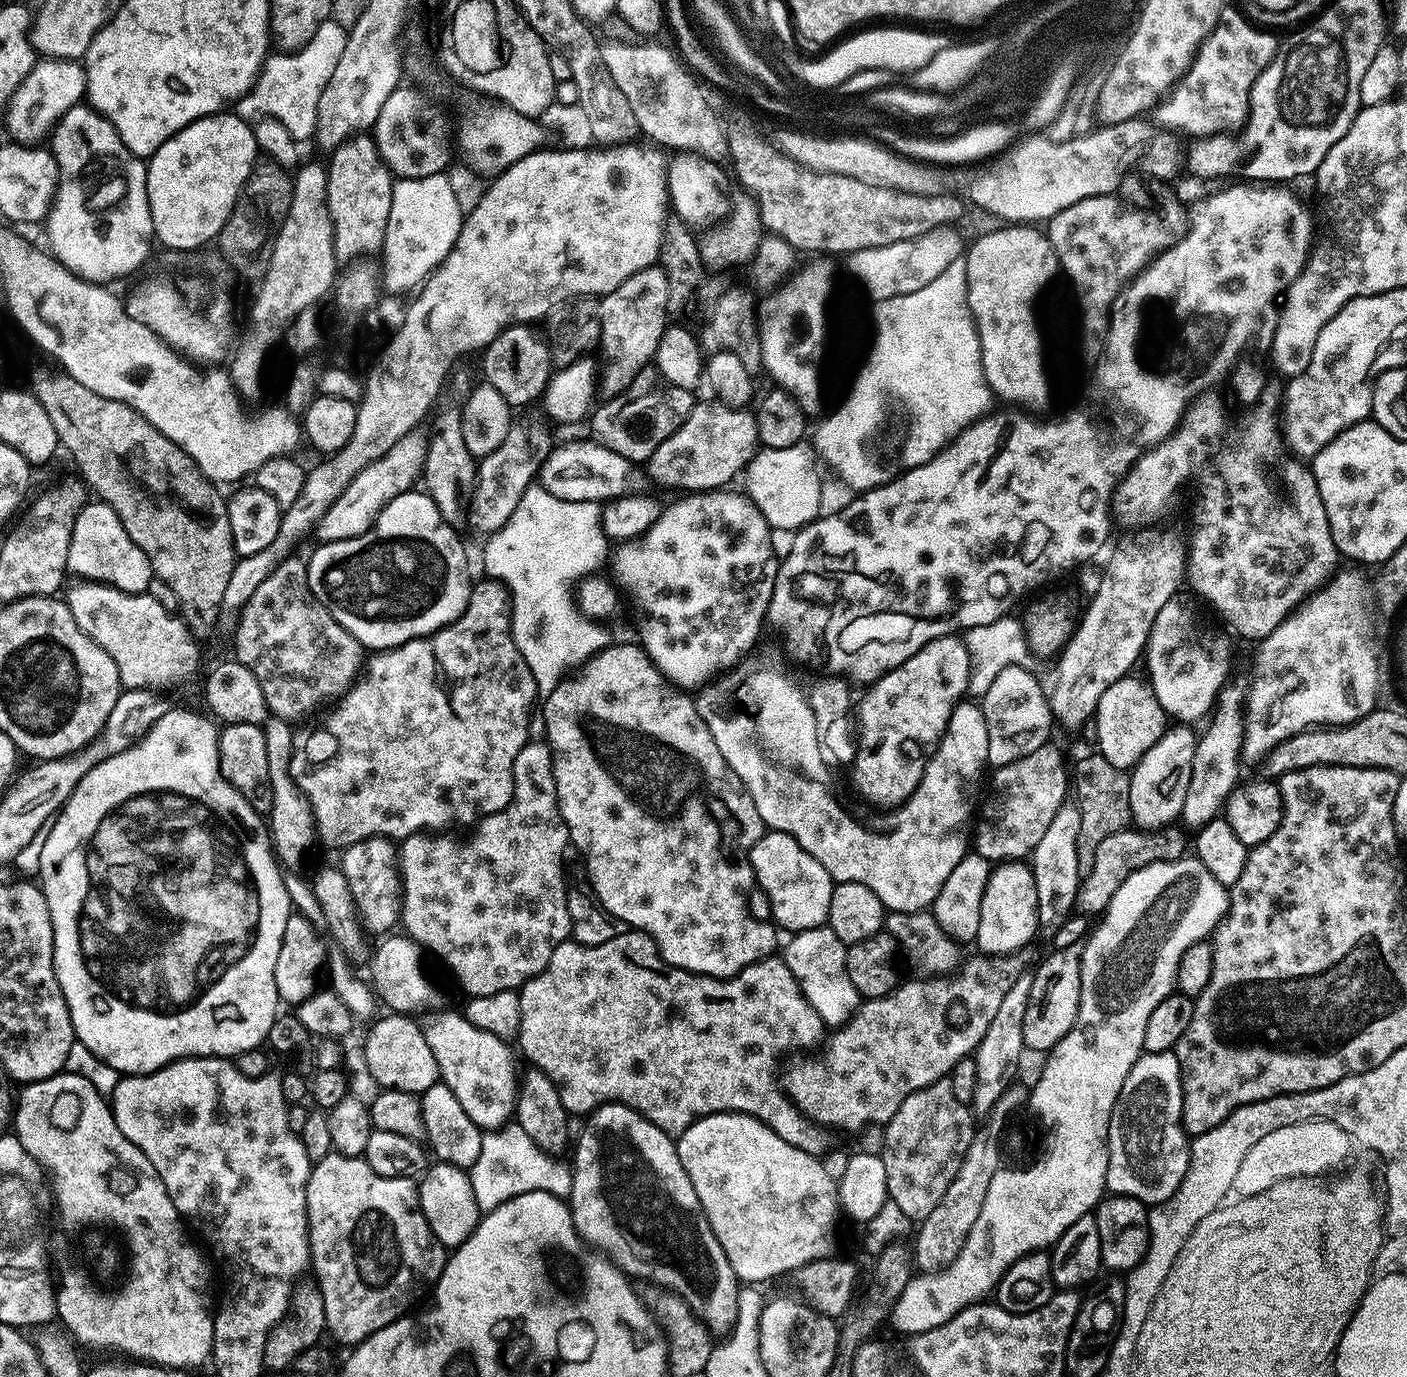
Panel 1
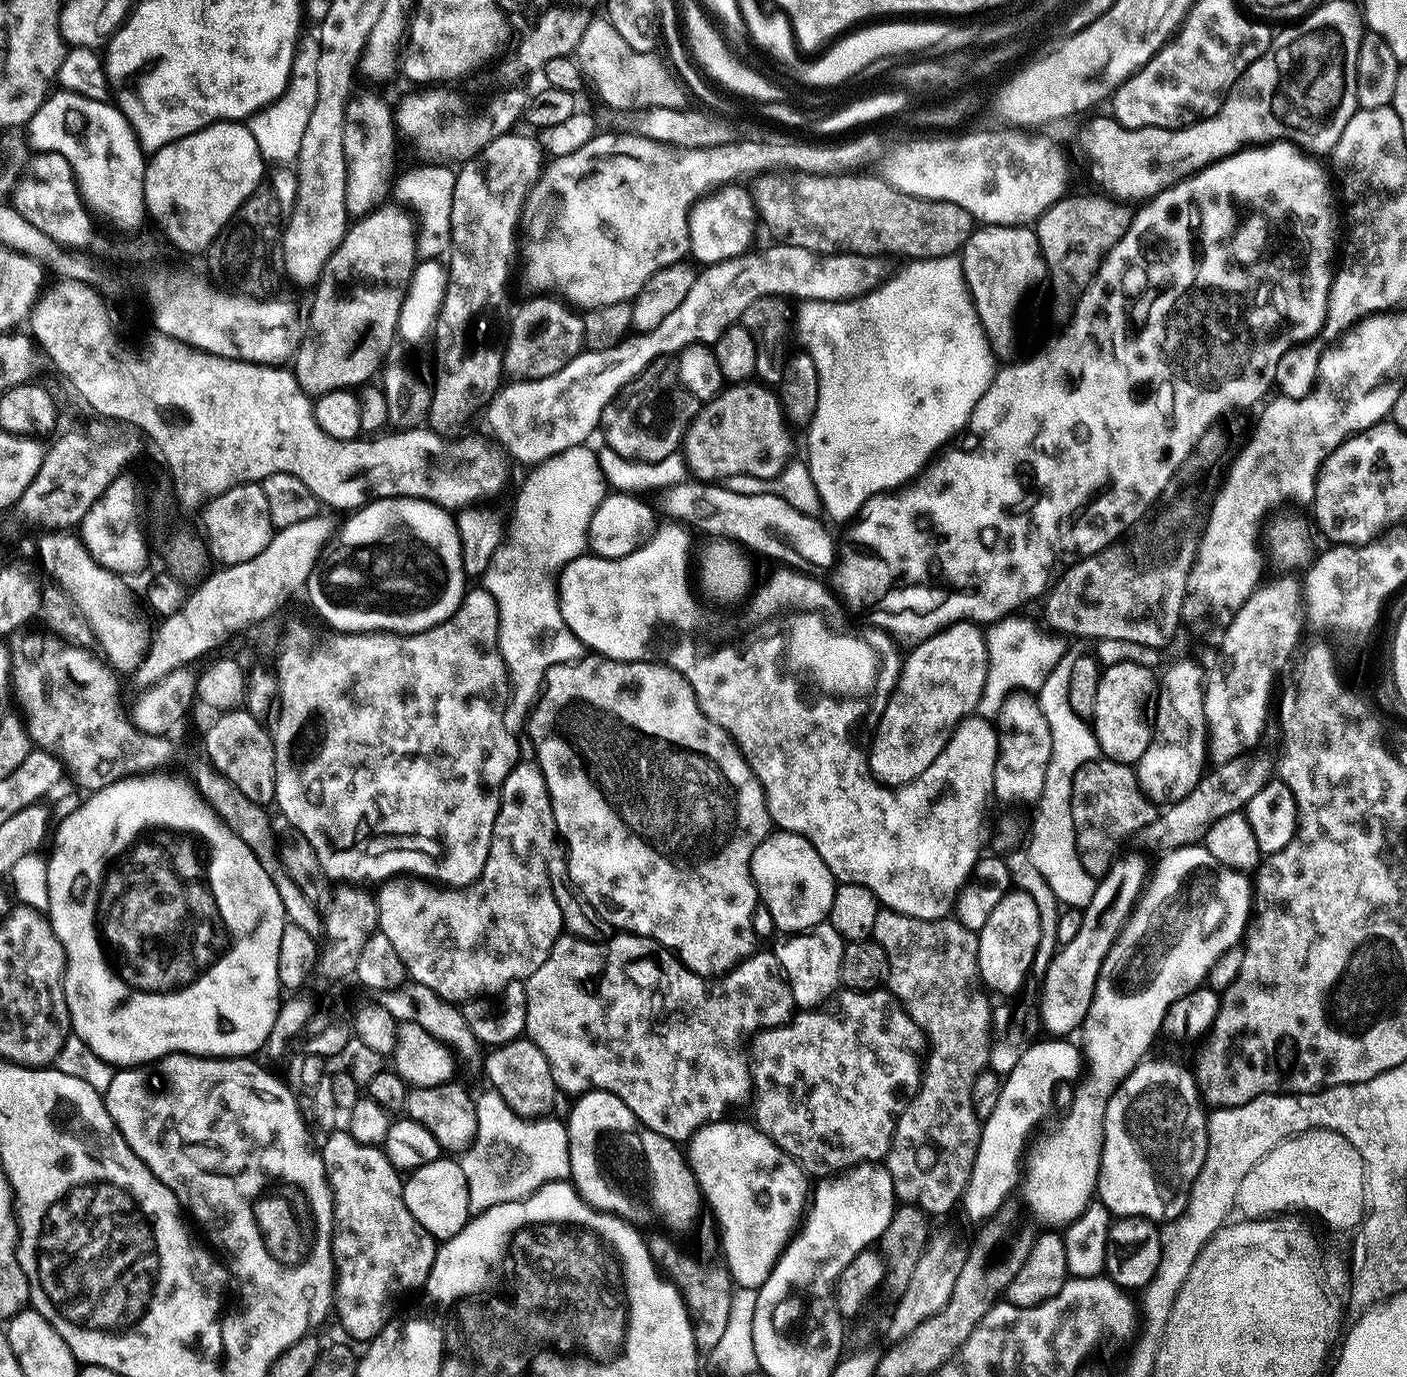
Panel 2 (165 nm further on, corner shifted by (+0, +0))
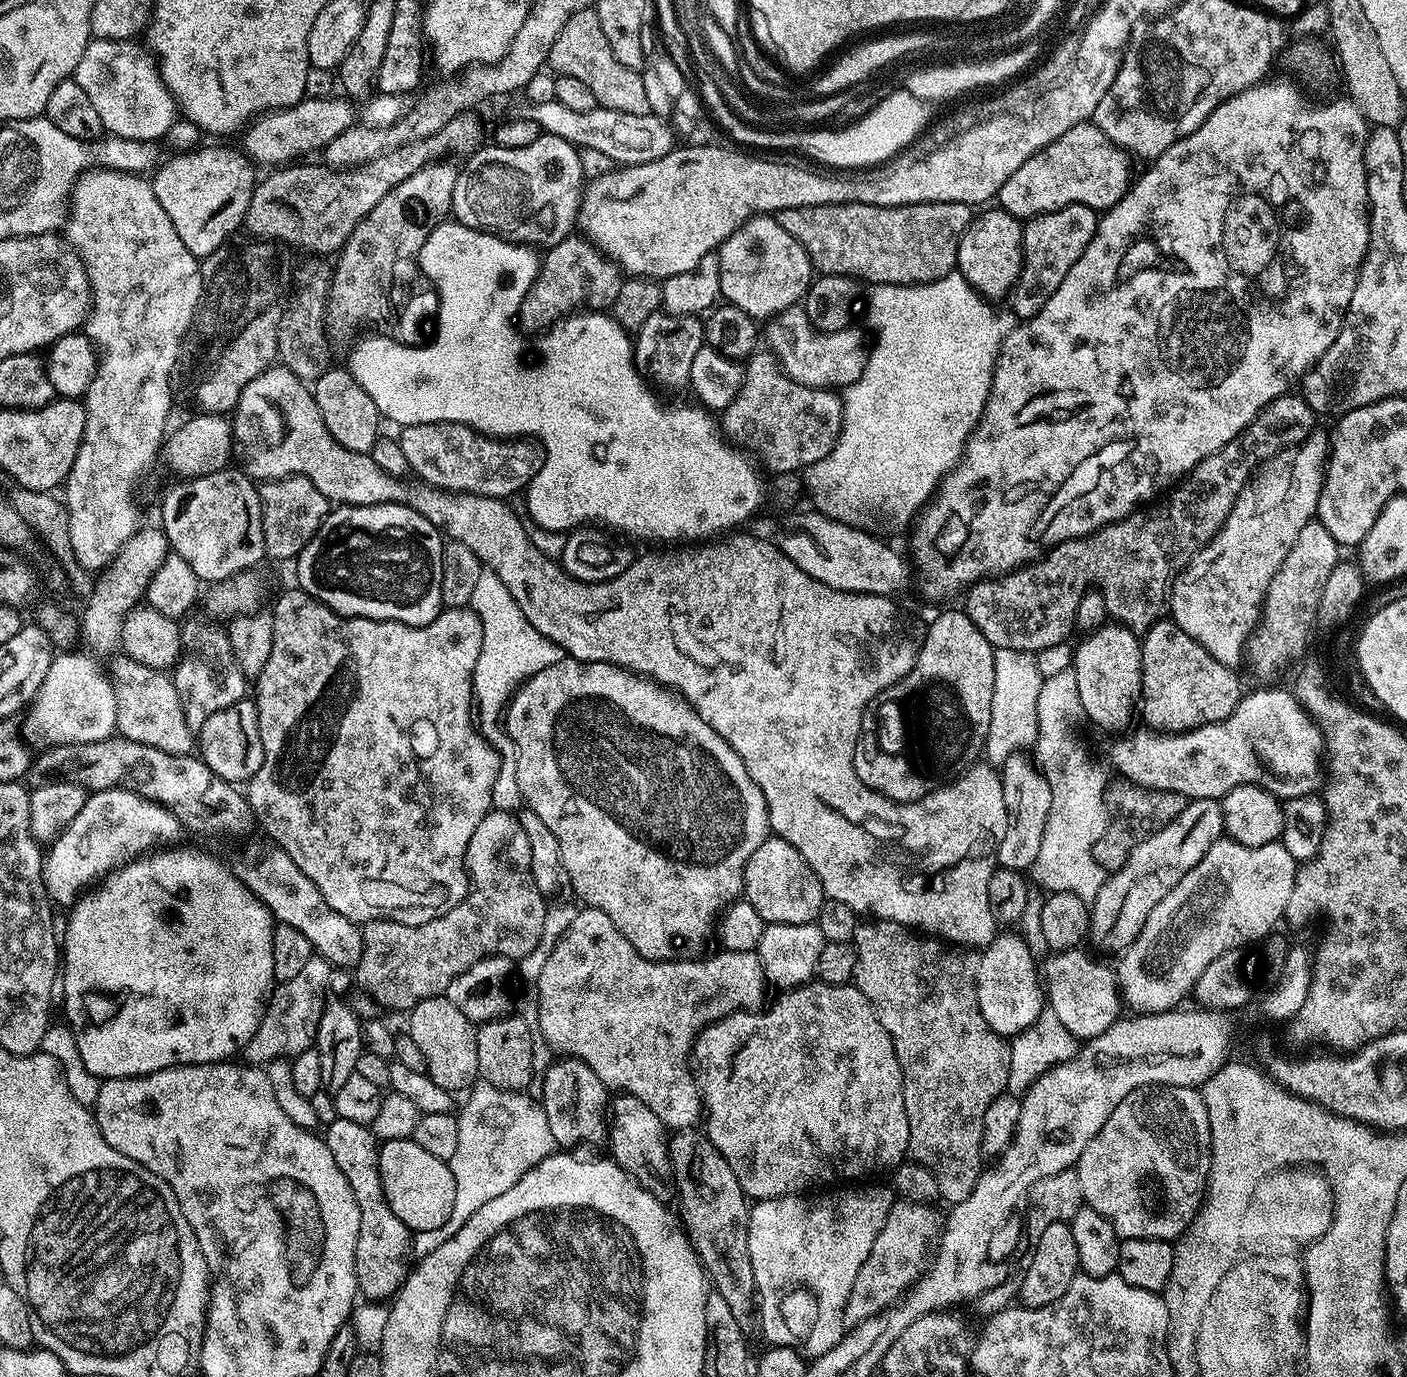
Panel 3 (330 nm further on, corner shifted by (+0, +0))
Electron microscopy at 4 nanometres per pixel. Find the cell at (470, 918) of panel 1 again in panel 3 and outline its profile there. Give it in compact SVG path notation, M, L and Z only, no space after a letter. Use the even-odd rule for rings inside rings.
M493 810L486 814L486 818L482 818L482 822L478 822L478 830L474 830L474 838L470 838L470 846L468 847L468 855L466 857L466 867L470 877L470 891L468 897L461 904L454 906L454 910L450 910L446 914L442 914L438 918L434 918L430 922L426 922L422 926L406 926L399 924L393 920L369 920L363 925L364 934L364 950L359 964L354 969L354 975L361 989L368 993L381 1007L388 1008L404 1008L403 1010L411 1010L419 1000L425 1000L431 996L443 996L448 991L450 982L454 982L454 978L458 974L462 974L476 960L483 960L486 956L505 956L511 960L523 961L523 956L528 956L540 944L540 939L544 936L544 923L548 920L548 908L543 894L538 890L538 886L534 886L534 874L530 866L530 838L526 838L526 830L522 826L519 815L512 812L502 812Z

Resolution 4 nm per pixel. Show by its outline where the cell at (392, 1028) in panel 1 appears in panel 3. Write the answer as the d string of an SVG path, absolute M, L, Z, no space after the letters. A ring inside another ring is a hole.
M447 995L419 1000L407 1016L407 1035L412 1036L418 1050L422 1050L422 1058L428 1067L428 1076L434 1082L438 1082L438 1086L453 1094L471 1089L472 1085L477 1083L480 1074L477 1025L468 1020L466 1014L462 1014L462 1010L458 1010L458 1006L454 1006L454 1002L448 1000Z

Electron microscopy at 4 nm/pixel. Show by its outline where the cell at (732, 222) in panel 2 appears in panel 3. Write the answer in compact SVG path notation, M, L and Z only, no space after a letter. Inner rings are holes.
M775 215L751 216L718 249L720 257L720 295L754 318L771 318L801 303L814 279L812 260L782 226Z

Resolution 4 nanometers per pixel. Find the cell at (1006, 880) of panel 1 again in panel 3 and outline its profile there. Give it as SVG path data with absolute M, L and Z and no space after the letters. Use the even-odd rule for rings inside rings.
M1012 930L1001 931L988 943L988 947L979 953L980 964L976 967L976 989L978 990L978 1006L982 1010L982 1018L990 1022L990 1026L999 1036L1011 1038L1022 1030L1029 1028L1046 1008L1046 992L1042 987L1042 976L1036 973L1038 960L1032 956L1031 948L1023 935L1016 936Z

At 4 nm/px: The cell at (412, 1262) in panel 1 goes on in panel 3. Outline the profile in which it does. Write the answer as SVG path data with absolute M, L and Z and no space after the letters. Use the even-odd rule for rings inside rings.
M338 1118L323 1129L322 1139L330 1154L334 1154L338 1170L346 1174L350 1190L354 1190L354 1202L358 1202L360 1221L356 1247L356 1287L359 1295L368 1302L387 1301L400 1291L410 1271L414 1260L414 1233L411 1228L405 1226L402 1218L398 1218L398 1214L394 1214L394 1210L390 1210L384 1197L378 1166L380 1150L376 1136L367 1124L346 1122Z

